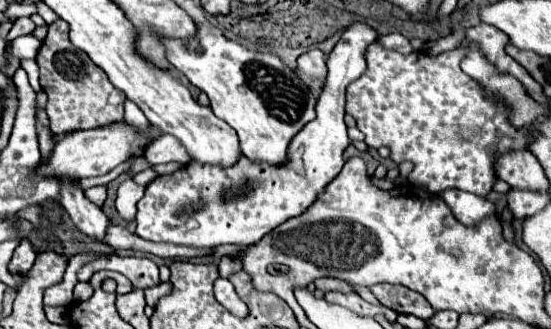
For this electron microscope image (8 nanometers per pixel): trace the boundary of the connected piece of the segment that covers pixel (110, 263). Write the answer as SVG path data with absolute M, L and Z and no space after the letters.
M99 257L93 259L89 263L85 263L79 273L77 273L77 281L89 281L93 273L97 271L119 271L121 275L125 275L135 289L147 289L147 287L155 287L159 285L159 267L147 257Z

